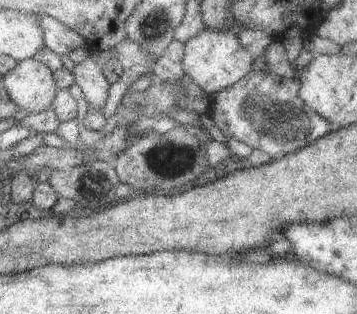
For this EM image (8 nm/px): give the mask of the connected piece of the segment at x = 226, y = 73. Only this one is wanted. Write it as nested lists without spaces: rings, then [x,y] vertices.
[[[204,28],[202,32],[185,42],[183,63],[186,72],[206,97],[211,97],[215,92],[232,86],[241,78],[250,75],[254,60],[252,52],[240,44],[236,33],[230,31],[215,31]]]

